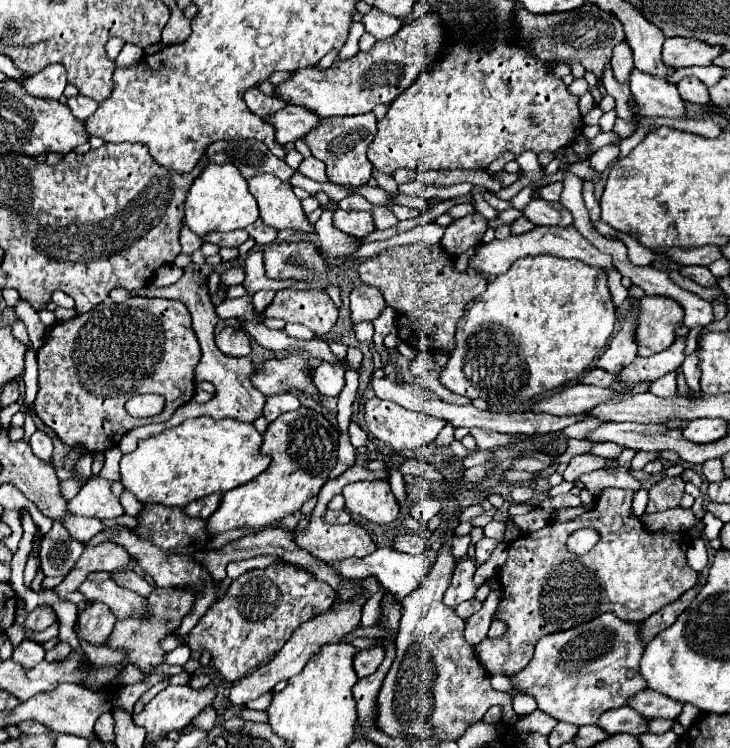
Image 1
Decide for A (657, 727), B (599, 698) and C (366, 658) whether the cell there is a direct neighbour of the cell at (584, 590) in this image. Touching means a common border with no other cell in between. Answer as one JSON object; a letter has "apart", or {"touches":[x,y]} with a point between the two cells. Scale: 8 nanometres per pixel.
{"A":"apart","B":{"touches":[569,629]},"C":"apart"}

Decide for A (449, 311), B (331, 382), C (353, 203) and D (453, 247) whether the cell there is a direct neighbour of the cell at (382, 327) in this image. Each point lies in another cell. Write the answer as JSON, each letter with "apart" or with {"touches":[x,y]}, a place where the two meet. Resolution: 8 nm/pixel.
{"A":{"touches":[396,316]},"B":"apart","C":"apart","D":"apart"}

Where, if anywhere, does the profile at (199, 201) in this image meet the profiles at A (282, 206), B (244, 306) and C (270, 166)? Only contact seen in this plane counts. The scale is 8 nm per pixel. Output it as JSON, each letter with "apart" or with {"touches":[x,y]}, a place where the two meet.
{"A":{"touches":[253,198]},"B":"apart","C":{"touches":[234,165]}}

